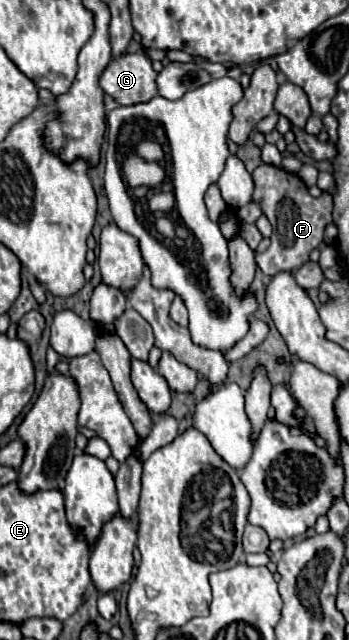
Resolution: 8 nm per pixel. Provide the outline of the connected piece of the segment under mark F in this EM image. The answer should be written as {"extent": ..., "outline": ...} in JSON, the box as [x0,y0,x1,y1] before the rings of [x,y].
{"extent":[253,165,333,277],"outline":[[[259,165],[253,171],[253,183],[255,183],[253,201],[261,203],[263,213],[269,217],[273,225],[269,249],[255,255],[257,267],[269,277],[273,277],[277,271],[299,269],[303,263],[309,261],[309,253],[323,241],[325,225],[331,223],[333,199],[329,195],[311,197],[307,185],[295,173],[287,173],[273,165]]]}

